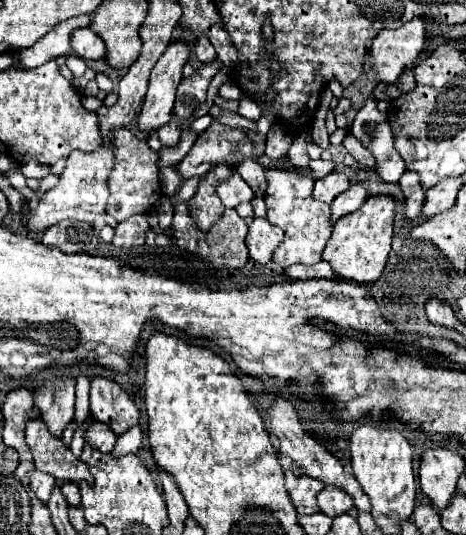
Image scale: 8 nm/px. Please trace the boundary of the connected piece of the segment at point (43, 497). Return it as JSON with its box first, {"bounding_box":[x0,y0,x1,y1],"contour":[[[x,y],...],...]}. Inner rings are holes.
{"bounding_box":[30,471,56,503],"contour":[[[38,471],[30,473],[30,487],[34,487],[34,493],[42,503],[50,499],[54,485],[56,485],[56,479],[50,477],[48,473],[38,473]]]}

